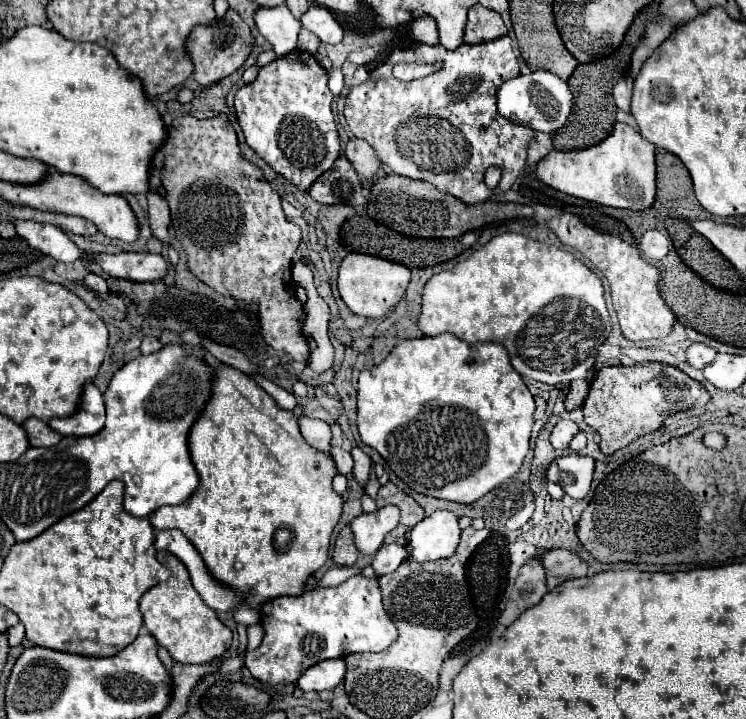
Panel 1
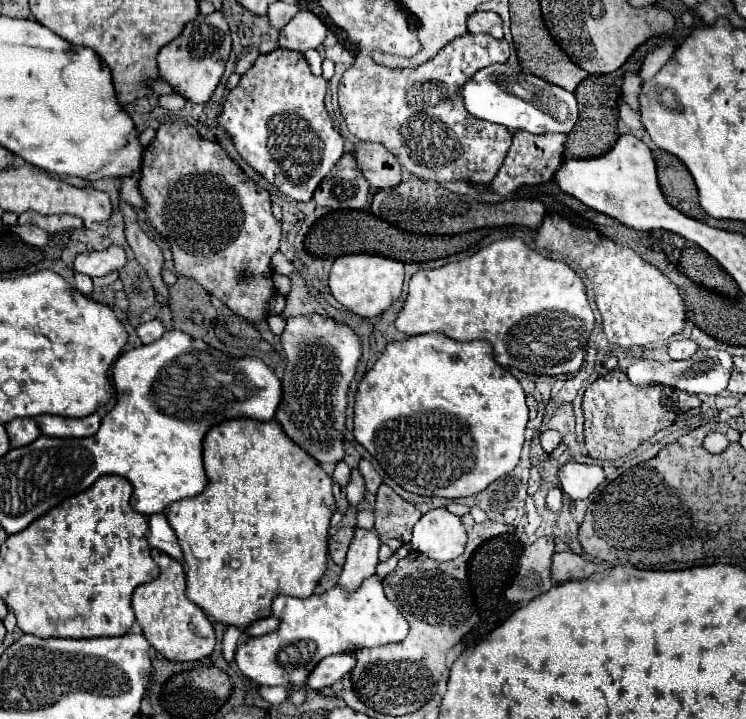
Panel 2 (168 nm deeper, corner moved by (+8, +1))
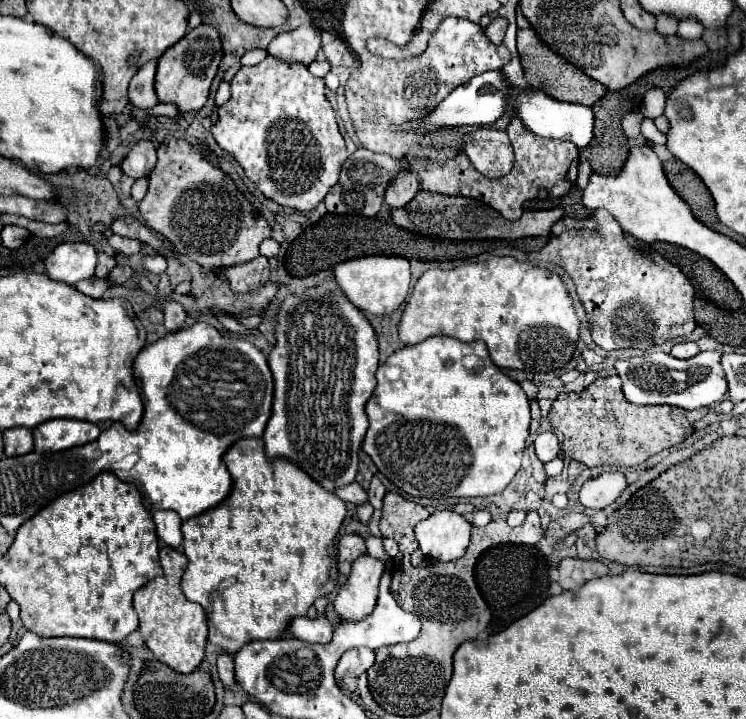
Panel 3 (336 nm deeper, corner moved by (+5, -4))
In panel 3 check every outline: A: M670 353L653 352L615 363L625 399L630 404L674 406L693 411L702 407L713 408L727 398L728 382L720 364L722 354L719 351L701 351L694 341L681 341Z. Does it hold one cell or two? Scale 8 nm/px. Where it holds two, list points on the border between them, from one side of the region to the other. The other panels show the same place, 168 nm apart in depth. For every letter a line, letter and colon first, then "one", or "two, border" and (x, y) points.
A: two, border (702, 351), (687, 358), (675, 357), (671, 353)

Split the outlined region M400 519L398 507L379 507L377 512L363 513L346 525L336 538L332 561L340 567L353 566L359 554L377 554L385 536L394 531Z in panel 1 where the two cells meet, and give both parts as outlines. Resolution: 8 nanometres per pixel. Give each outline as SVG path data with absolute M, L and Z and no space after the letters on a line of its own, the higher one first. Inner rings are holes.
M393 505L379 507L377 512L363 513L351 521L355 546L359 554L377 554L385 544L385 536L394 531L400 519L398 507Z
M346 525L334 542L334 548L332 553L332 561L340 567L353 566L357 558L359 557L359 552L355 546L354 533L349 525Z

